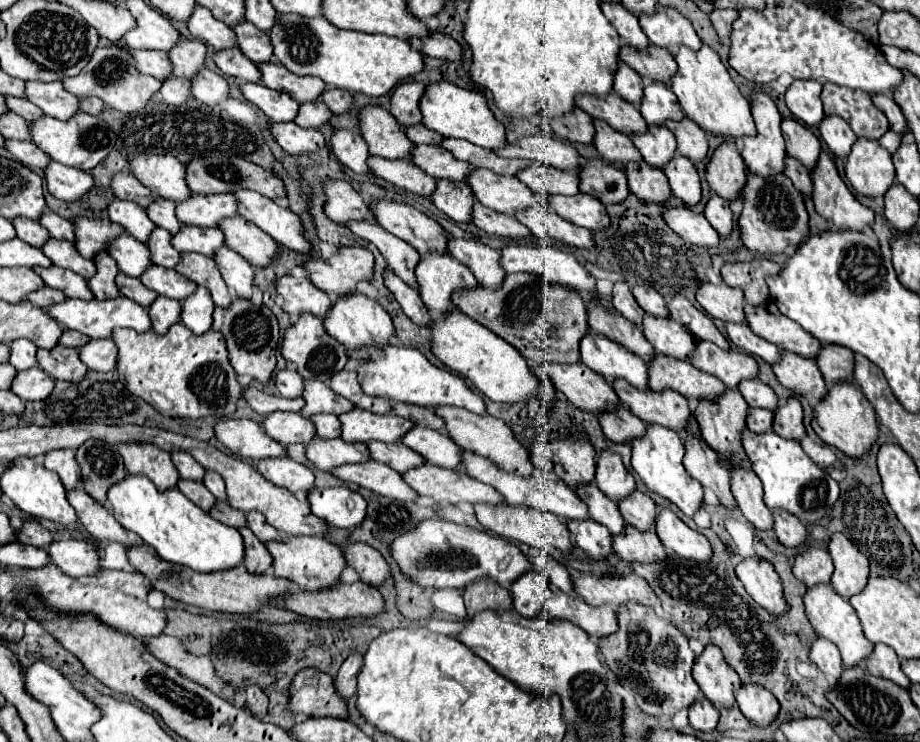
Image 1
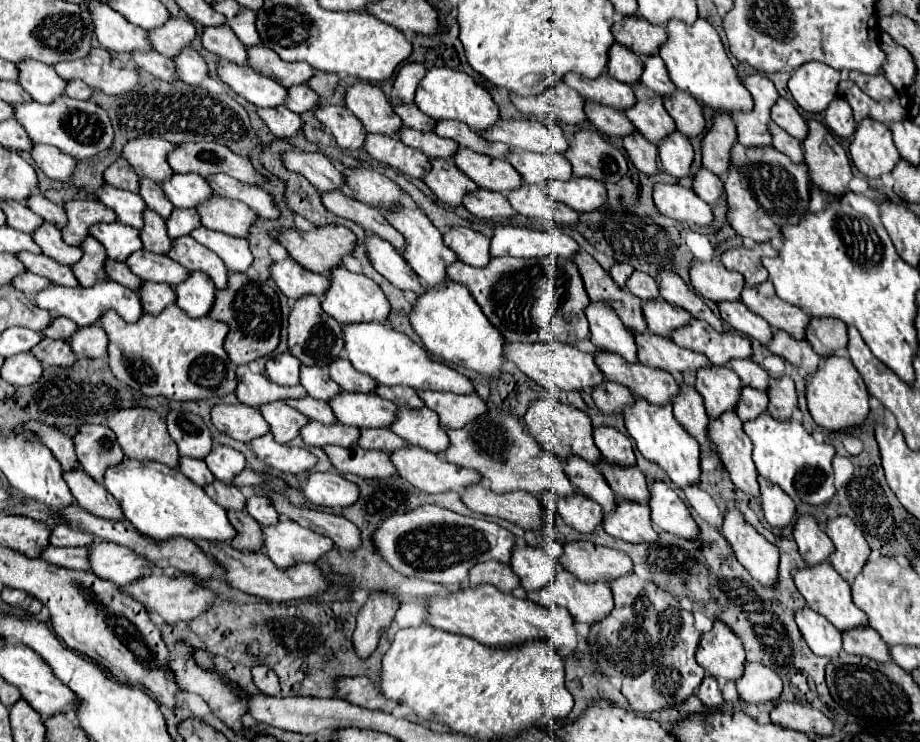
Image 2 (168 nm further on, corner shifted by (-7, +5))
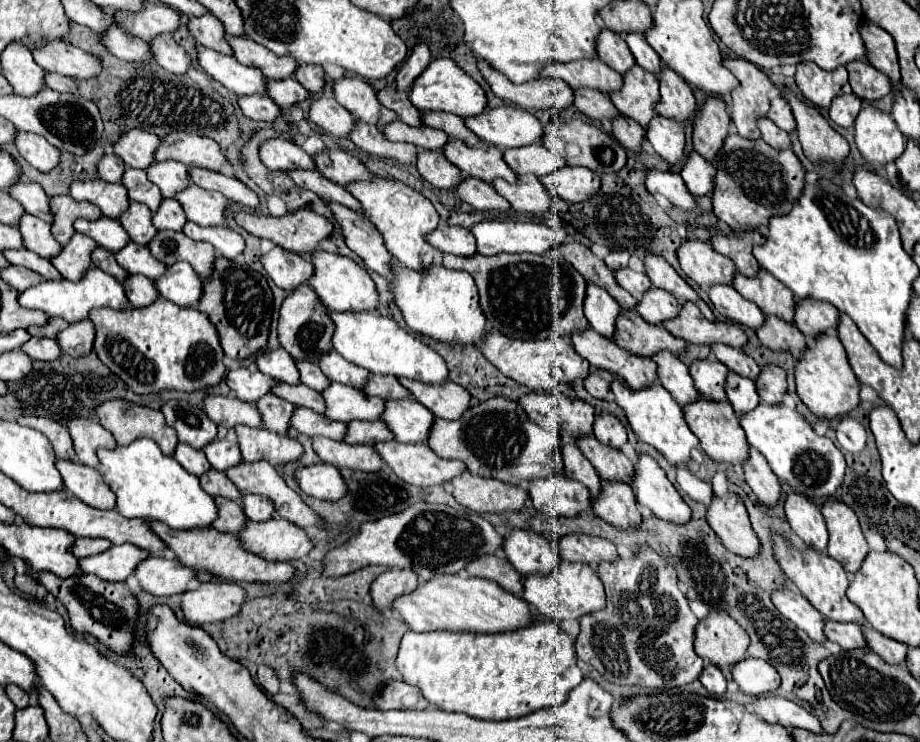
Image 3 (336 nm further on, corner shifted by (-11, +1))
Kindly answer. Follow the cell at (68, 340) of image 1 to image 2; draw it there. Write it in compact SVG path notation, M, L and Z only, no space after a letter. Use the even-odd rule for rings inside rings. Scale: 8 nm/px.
M54 318L54 322L44 330L44 336L48 336L48 338L62 338L62 340L68 340L76 330L78 330L76 322L68 320L68 318Z

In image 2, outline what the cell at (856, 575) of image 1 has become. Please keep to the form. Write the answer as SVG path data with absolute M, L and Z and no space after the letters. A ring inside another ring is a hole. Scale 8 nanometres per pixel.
M846 516L828 520L826 534L830 536L830 540L836 546L836 552L830 558L834 570L846 582L852 582L860 574L860 570L864 568L864 564L870 556L870 546L866 542L866 538L862 536L860 528Z

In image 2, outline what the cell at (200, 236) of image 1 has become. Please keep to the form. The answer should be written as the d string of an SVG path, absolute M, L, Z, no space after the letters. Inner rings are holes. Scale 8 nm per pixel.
M176 208L172 212L172 216L168 218L166 222L168 226L168 234L170 238L180 238L180 236L188 236L192 230L200 228L202 222L200 222L200 214L196 214L196 210L180 210Z

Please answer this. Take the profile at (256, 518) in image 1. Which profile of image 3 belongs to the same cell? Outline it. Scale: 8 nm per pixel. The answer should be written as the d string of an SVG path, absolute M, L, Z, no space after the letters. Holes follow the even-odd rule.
M244 494L242 496L242 510L248 520L260 522L260 520L272 518L274 502L266 496L260 496L260 494Z

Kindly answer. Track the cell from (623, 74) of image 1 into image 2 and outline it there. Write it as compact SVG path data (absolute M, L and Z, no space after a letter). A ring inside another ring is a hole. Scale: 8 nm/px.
M614 42L614 46L608 52L608 74L620 82L626 82L628 86L640 84L642 74L642 58L634 54L632 50L624 48L622 44Z

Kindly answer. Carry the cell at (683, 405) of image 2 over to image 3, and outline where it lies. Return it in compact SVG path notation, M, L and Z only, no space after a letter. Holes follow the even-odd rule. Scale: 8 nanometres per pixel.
M662 350L652 360L658 364L660 384L680 406L686 406L698 398L698 390L694 388L694 382L688 374L688 366L676 354L668 354L668 350Z

